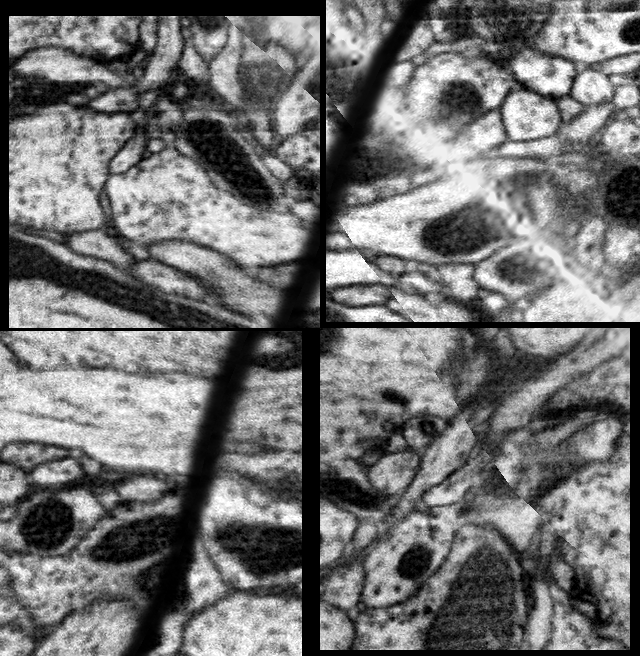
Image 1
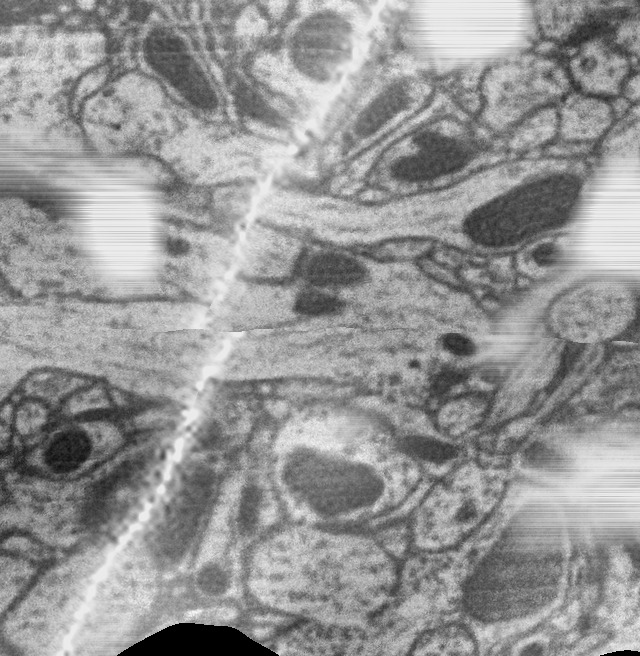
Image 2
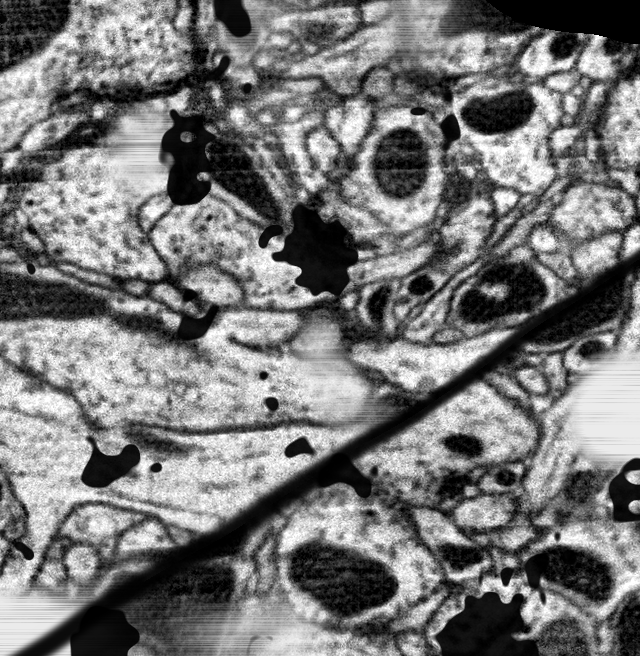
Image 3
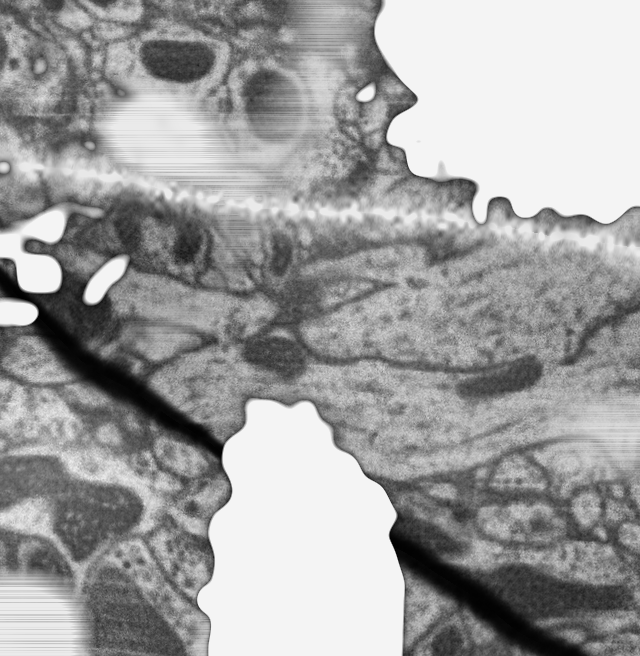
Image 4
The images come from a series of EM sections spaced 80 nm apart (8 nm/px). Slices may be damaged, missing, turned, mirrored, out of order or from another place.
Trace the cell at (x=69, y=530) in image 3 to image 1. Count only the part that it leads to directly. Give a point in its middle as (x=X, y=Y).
(x=25, y=456)

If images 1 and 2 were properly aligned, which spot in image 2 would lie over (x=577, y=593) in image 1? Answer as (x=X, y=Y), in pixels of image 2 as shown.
(x=625, y=545)

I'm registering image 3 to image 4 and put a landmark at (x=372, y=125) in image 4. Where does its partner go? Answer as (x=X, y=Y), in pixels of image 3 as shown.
(x=300, y=178)

